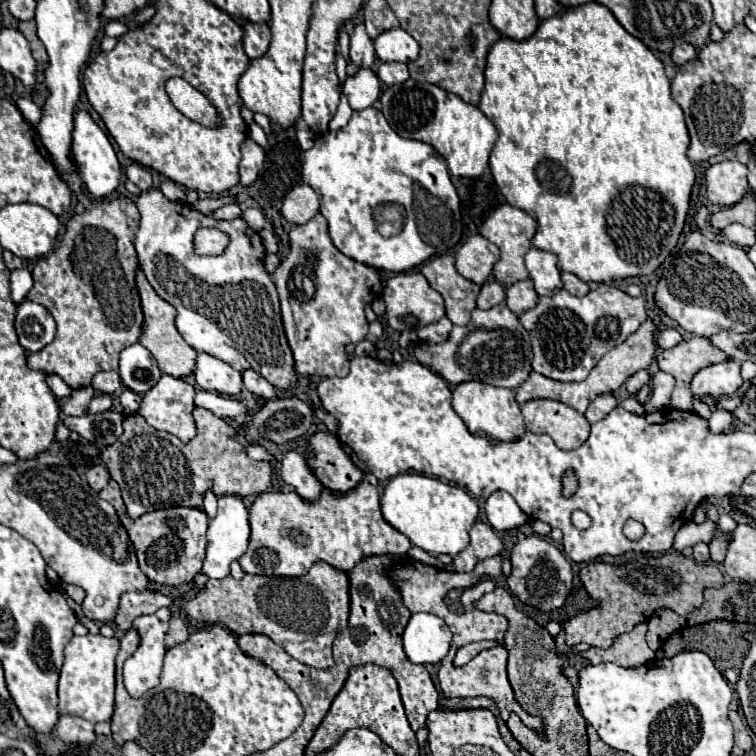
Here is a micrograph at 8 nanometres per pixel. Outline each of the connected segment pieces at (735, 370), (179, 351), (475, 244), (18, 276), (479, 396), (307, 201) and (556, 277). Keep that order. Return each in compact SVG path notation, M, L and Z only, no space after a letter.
M734 360L712 364L694 374L690 390L694 396L732 396L742 386L740 364Z
M140 268L136 270L136 286L138 286L140 298L142 298L142 310L144 310L144 326L142 326L140 344L146 346L152 352L152 356L156 358L156 362L158 362L158 366L164 374L170 374L170 376L176 376L176 378L188 376L194 370L194 364L196 364L196 350L192 346L188 346L184 342L184 338L178 334L178 330L174 326L176 310L154 292L154 288L144 278L144 272Z
M474 234L462 246L458 246L454 258L456 258L456 270L464 278L476 284L484 284L484 280L492 272L492 266L500 258L500 250L482 234Z
M20 268L20 270L12 270L10 276L10 290L12 290L12 300L18 306L24 296L30 292L34 280L32 280L32 272L28 268Z
M474 380L462 382L462 384L454 386L454 390L452 390L452 408L464 420L464 424L468 426L468 430L472 434L510 442L510 440L520 438L526 432L520 404L516 402L514 390L510 390L510 388L498 388L498 386L474 382Z
M298 184L290 190L282 204L282 216L290 224L306 224L318 214L318 194L308 184Z
M532 248L526 254L526 268L530 272L530 278L534 282L534 288L540 296L554 294L556 290L562 288L560 280L560 268L558 268L558 258L552 252Z

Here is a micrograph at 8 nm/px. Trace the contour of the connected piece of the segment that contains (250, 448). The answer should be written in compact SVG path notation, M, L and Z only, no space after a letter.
M246 444L244 450L246 450L246 454L248 454L250 458L254 458L254 460L268 460L268 462L272 462L272 456L270 456L262 446L258 446L258 444Z

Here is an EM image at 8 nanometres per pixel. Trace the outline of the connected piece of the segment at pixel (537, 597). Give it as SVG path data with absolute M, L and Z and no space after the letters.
M520 536L510 554L512 574L508 576L508 586L512 594L518 596L520 602L534 606L542 612L550 612L560 608L566 602L566 596L572 588L572 566L566 556L548 540L538 536Z

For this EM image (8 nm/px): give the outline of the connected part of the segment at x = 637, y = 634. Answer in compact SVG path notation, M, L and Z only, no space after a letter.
M640 622L634 626L632 632L616 638L616 642L610 648L606 648L606 650L590 648L590 650L580 652L580 656L586 658L590 664L612 662L612 664L618 664L624 668L642 666L644 662L650 662L656 658L656 654L648 648L648 644L644 640L644 634L646 634L646 622Z

